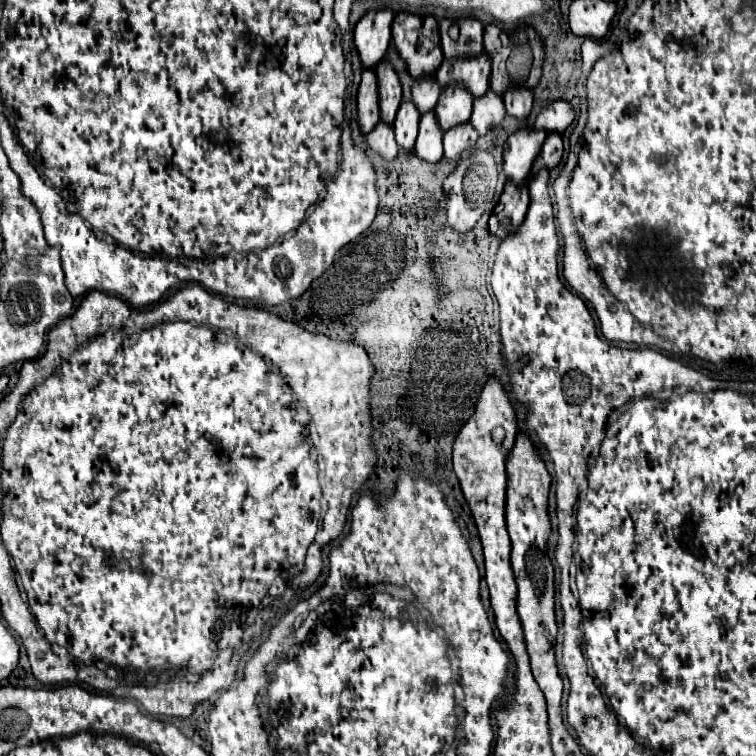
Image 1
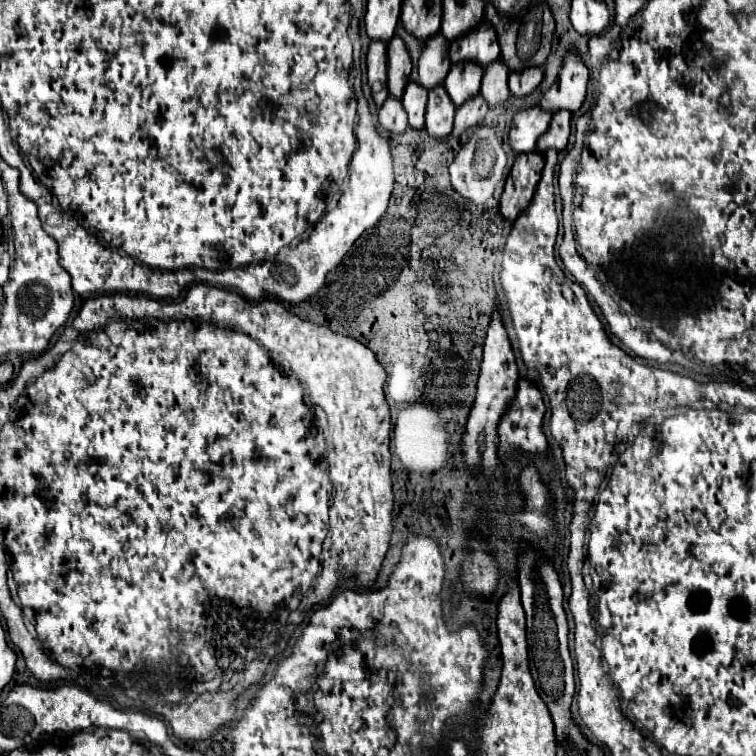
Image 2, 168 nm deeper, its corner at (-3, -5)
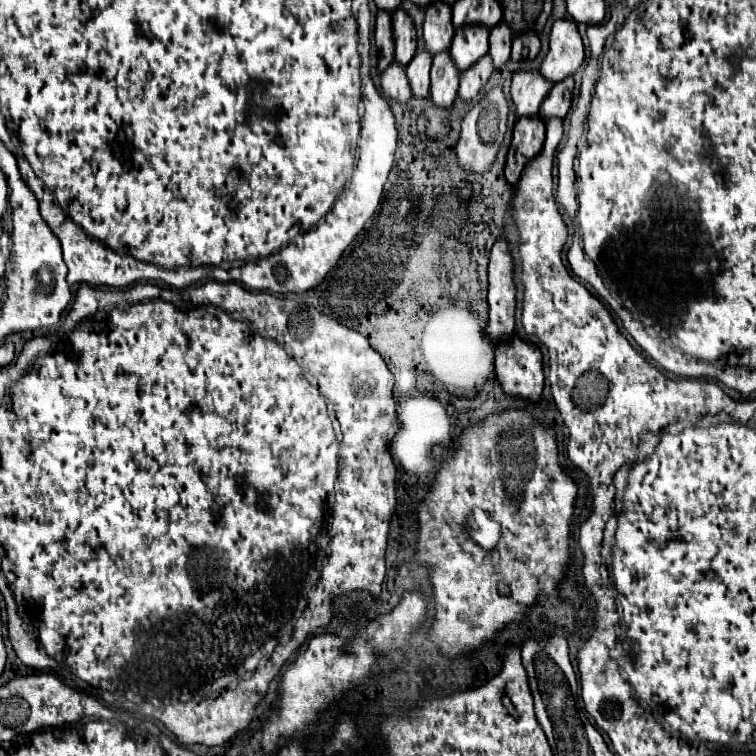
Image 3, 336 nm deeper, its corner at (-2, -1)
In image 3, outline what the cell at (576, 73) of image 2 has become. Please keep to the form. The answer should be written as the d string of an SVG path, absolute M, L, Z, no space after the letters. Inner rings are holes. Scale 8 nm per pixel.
M567 19L555 21L549 37L549 53L541 65L541 75L551 83L561 83L577 73L583 61L585 49L577 25Z

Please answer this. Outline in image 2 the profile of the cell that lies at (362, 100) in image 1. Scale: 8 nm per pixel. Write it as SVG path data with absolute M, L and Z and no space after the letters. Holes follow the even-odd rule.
M370 41L366 67L368 67L368 85L372 89L372 97L380 107L390 93L386 89L386 43Z

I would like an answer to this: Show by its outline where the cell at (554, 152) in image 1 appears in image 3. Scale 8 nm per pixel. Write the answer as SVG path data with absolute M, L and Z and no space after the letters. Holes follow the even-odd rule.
M565 79L561 85L553 85L549 91L549 99L541 105L539 109L539 119L541 121L551 121L551 119L563 119L571 107L573 99L573 79Z

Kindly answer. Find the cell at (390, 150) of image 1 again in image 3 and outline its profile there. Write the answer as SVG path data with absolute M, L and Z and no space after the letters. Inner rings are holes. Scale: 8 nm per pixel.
M391 63L389 69L381 73L381 91L387 99L397 103L407 103L411 99L411 89L405 81L405 69L401 69L401 65Z

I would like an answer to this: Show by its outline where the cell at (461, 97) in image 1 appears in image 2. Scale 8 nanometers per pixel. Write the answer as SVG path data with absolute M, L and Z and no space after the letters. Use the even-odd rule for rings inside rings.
M452 65L444 87L456 107L480 91L482 73L484 69L478 69L478 65Z

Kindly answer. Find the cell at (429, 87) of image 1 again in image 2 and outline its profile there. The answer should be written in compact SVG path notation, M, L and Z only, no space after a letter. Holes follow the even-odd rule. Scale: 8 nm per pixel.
M436 33L430 37L430 41L424 43L422 57L418 63L418 81L426 89L432 89L434 85L440 85L444 77L450 71L450 57L448 57L448 41L442 37L442 33Z

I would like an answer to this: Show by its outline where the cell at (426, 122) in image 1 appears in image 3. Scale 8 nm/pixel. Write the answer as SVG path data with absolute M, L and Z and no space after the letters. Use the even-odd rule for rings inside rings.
M441 53L433 59L431 67L431 99L435 107L451 107L457 97L459 77L457 69L453 69L453 61L449 61L449 53Z

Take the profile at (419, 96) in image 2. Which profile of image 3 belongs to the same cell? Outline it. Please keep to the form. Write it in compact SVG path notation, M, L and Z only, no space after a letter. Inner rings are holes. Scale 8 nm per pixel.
M417 53L411 63L407 65L407 79L411 85L411 91L415 97L423 99L429 95L429 69L431 69L431 57L429 53Z

